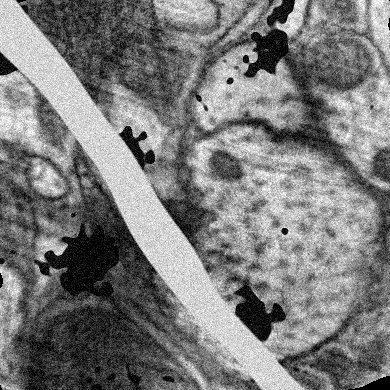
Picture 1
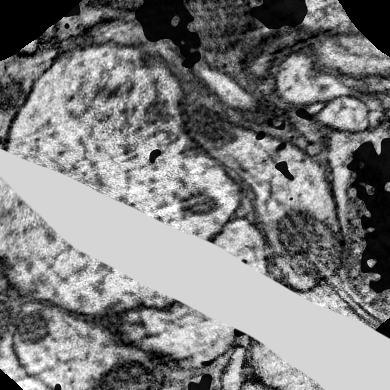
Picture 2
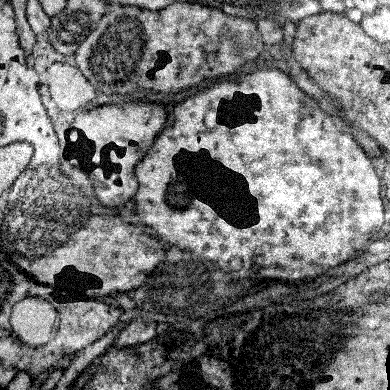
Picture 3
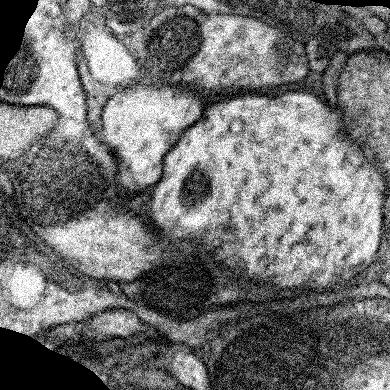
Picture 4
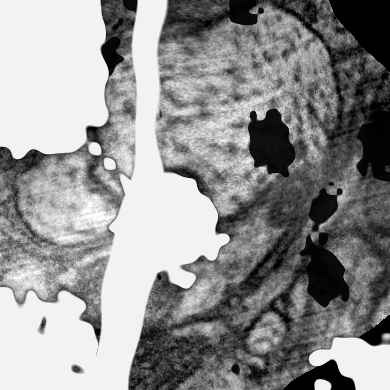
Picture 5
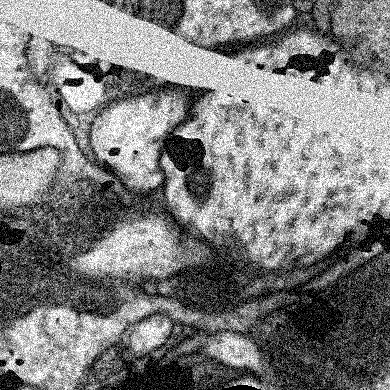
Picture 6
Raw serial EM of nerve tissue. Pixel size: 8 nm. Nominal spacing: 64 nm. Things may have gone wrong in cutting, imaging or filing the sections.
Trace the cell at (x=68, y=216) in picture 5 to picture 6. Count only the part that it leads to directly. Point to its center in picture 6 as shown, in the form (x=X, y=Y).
(x=127, y=136)

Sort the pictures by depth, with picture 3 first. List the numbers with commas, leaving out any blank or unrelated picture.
3, 4, 6, 1, 2, 5

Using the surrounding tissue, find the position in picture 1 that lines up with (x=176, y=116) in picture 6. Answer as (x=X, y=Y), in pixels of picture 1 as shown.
(x=274, y=125)

